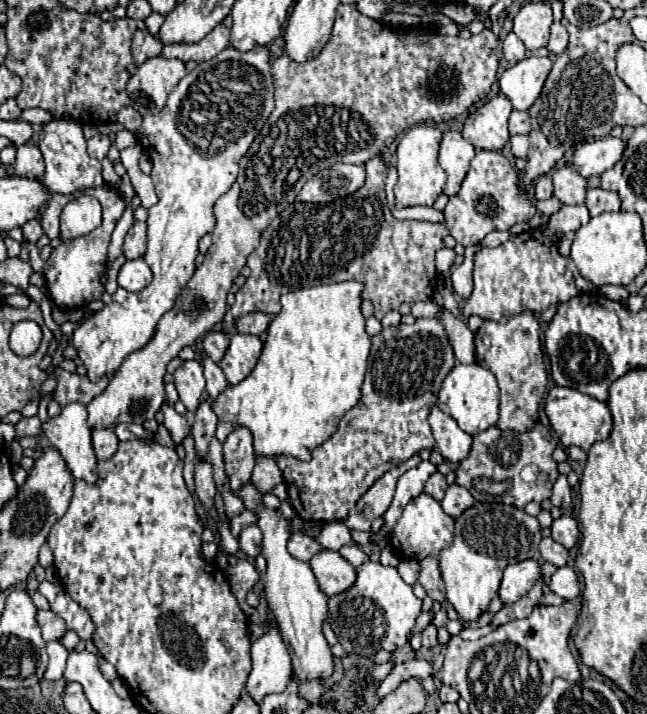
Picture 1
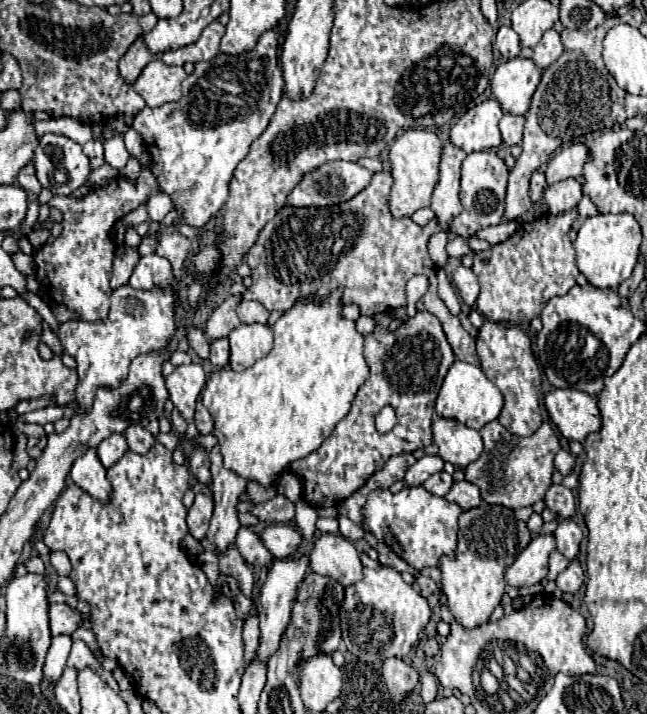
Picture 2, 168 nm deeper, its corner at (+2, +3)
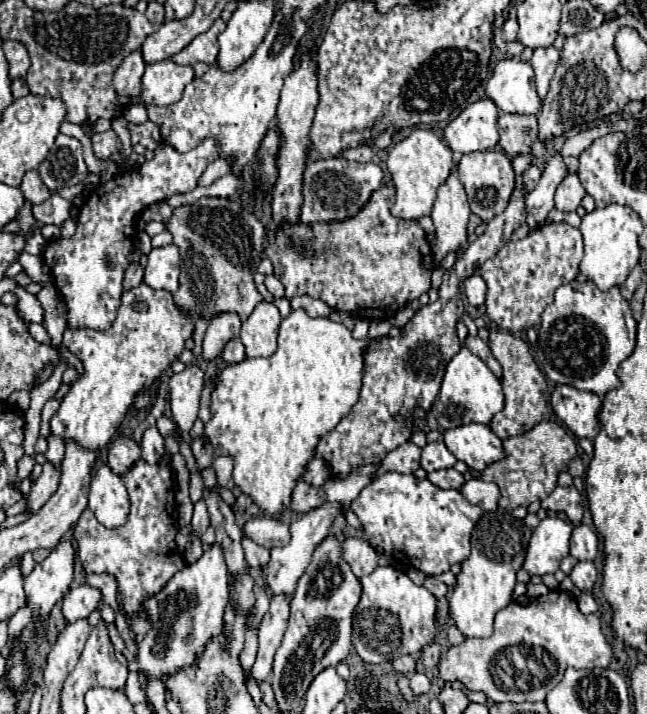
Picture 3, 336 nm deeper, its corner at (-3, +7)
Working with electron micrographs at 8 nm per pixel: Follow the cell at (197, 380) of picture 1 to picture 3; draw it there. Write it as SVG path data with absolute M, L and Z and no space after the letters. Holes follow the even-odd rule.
M188 365L182 373L172 375L170 379L170 409L172 419L180 427L183 441L190 445L189 434L196 417L198 417L198 403L200 403L200 391L204 387L204 371L196 365Z

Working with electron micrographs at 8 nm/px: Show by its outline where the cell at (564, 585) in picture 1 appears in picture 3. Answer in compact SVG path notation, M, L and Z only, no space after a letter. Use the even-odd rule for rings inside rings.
M582 561L578 563L572 573L570 573L570 579L574 581L574 585L582 591L590 591L598 579L598 569L592 561Z

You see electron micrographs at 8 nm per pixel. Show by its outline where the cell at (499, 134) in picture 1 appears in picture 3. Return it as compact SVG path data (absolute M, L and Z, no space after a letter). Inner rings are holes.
M490 99L468 105L444 129L444 141L456 153L486 151L498 143L498 109Z

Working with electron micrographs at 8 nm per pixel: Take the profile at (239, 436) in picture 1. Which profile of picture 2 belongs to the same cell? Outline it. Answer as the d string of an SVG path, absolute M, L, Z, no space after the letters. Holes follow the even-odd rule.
M213 447L209 451L211 461L211 491L215 499L215 509L211 517L211 527L207 531L207 539L217 547L217 553L221 555L229 543L235 541L237 529L241 527L237 517L237 503L239 495L245 493L247 481L239 477L237 473L223 467L223 455L219 447Z

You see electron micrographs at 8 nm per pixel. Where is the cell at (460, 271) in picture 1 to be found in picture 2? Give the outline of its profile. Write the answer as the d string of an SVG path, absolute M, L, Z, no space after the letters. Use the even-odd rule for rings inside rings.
M459 265L453 273L453 285L457 289L457 293L461 295L461 299L471 307L477 299L477 293L479 293L479 283L477 283L477 277L471 269Z

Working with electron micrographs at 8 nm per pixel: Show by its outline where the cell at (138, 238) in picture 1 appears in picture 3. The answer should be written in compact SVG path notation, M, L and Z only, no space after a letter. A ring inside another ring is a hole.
M132 263L132 265L126 269L126 273L124 273L124 289L128 291L128 289L138 287L138 285L142 283L142 279L144 279L144 269L142 269L140 265Z

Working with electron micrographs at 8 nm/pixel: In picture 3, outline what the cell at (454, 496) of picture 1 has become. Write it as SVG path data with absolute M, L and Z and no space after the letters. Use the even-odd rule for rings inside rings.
M472 477L470 481L466 481L460 489L460 493L474 505L482 507L484 511L496 511L498 509L498 499L500 499L500 491L496 483L488 483L480 477Z

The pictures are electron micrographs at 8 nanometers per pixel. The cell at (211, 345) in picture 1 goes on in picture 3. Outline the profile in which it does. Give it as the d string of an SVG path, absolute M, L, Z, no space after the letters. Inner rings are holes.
M232 339L226 347L224 347L224 353L222 353L222 359L226 363L240 363L246 359L246 353L244 353L244 345L240 339Z

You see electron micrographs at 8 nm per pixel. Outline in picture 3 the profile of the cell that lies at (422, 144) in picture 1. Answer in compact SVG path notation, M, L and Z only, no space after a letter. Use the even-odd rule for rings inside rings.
M416 129L406 139L396 143L388 151L386 165L388 171L392 173L392 181L396 189L396 201L392 213L394 217L414 219L414 221L424 215L430 215L432 203L436 199L436 189L448 179L450 171L454 169L450 147L428 129Z

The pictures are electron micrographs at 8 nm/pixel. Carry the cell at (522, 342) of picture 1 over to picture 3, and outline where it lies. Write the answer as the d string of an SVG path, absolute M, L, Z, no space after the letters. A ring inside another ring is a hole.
M492 329L490 331L490 349L494 353L494 357L498 359L498 363L504 369L502 375L502 391L506 397L506 405L500 413L496 413L490 421L490 429L500 437L500 439L508 439L514 435L522 435L526 431L530 431L534 425L538 425L540 421L544 421L550 413L548 409L548 401L546 401L546 379L540 373L540 369L536 367L528 345L512 335L510 331L502 331L502 329Z

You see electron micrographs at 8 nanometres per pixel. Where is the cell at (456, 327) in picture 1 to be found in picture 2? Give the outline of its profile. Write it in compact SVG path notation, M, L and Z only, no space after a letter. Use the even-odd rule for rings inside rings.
M375 173L371 183L357 193L353 199L339 203L337 211L335 207L291 207L285 205L275 219L271 219L259 233L255 245L249 249L249 253L245 255L247 265L251 267L251 279L253 285L237 299L227 299L225 303L221 303L221 307L217 307L213 311L213 315L207 321L207 329L205 335L209 339L219 339L219 337L227 337L235 327L239 327L239 319L235 317L235 307L241 299L251 299L251 301L261 301L265 305L267 311L285 311L291 309L293 301L299 295L309 295L309 293L317 293L319 297L325 297L325 293L343 287L343 303L357 303L361 309L361 315L369 315L375 317L377 313L385 313L387 309L397 309L397 307L405 307L407 305L407 297L405 297L405 283L413 277L413 275L427 275L429 279L429 289L427 293L417 301L417 311L429 311L433 313L441 325L443 331L447 335L447 341L455 353L457 359L479 365L479 357L475 353L475 339L463 329L463 325L459 323L459 319L455 315L449 313L449 309L445 307L445 303L439 299L437 295L437 277L435 277L435 263L431 261L429 253L427 253L427 243L429 239L443 231L443 227L439 225L437 219L431 219L425 227L413 223L409 217L403 219L395 219L389 211L389 191L391 191L393 179L389 173Z

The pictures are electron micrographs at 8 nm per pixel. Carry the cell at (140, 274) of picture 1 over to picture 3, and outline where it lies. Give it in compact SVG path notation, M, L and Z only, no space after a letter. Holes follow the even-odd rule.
M166 245L152 249L148 255L148 265L144 269L144 283L154 289L166 289L174 293L178 289L178 275L180 275L180 257L178 247Z

